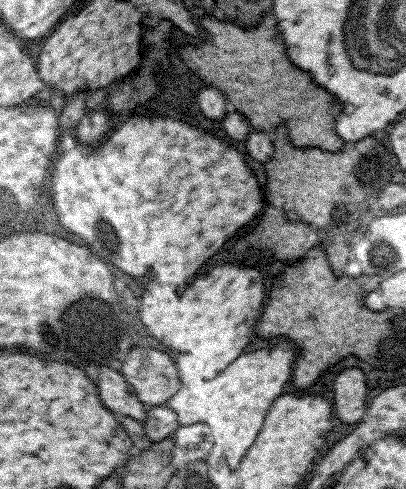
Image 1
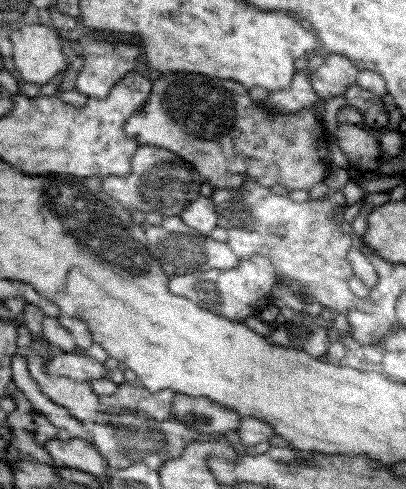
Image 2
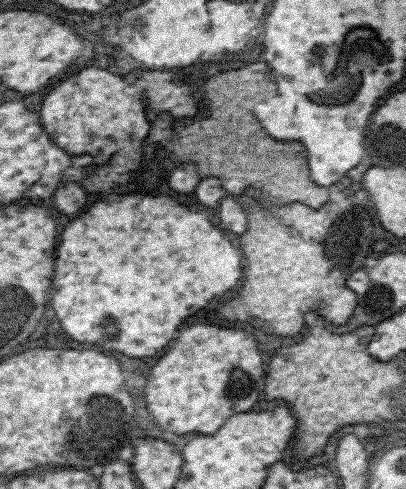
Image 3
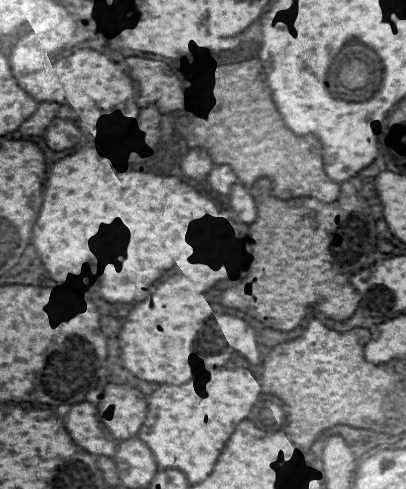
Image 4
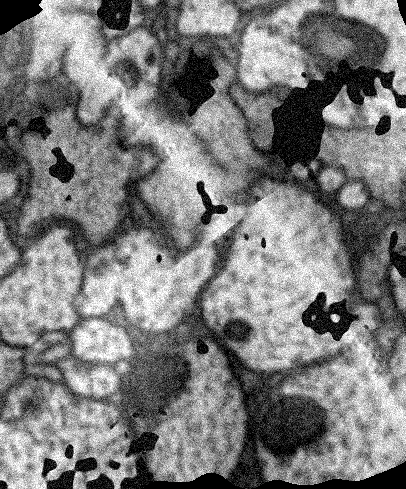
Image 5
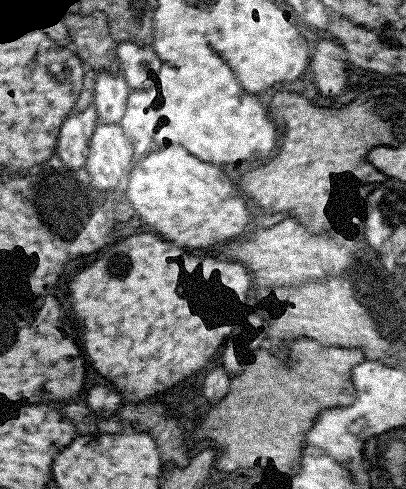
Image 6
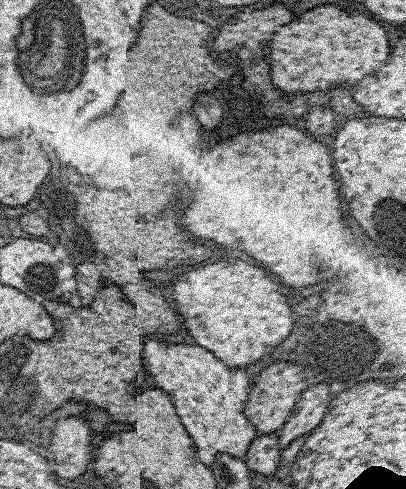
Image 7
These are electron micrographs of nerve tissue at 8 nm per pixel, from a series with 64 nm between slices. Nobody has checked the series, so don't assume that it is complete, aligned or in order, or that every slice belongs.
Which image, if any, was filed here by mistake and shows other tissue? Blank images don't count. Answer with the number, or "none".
2

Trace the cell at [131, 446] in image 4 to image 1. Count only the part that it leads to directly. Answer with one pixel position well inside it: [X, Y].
[160, 422]

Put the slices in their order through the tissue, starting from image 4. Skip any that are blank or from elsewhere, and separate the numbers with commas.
4, 3, 5, 6, 7, 1

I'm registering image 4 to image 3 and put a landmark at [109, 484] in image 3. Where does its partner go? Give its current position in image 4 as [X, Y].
[75, 422]

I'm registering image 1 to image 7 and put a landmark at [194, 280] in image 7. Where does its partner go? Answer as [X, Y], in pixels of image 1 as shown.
[245, 284]

